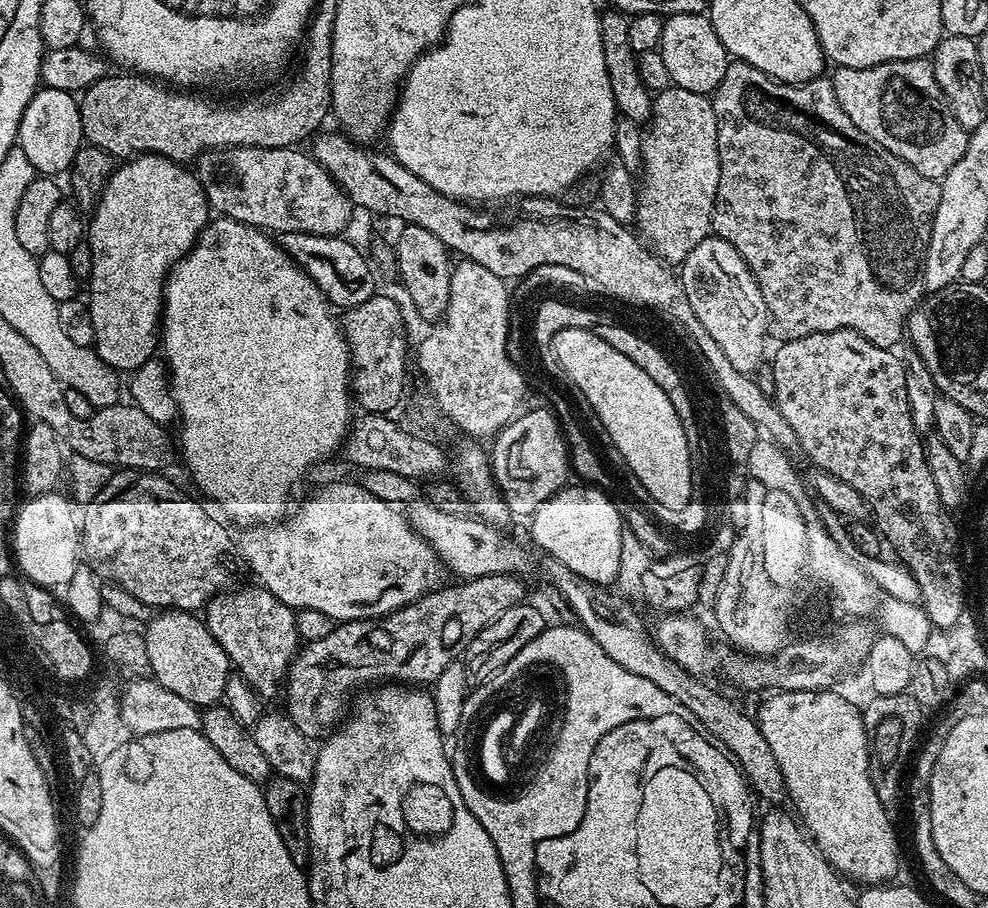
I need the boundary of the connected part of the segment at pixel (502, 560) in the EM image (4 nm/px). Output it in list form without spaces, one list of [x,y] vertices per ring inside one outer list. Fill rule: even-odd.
[[[421,499],[409,503],[406,512],[411,527],[431,545],[441,563],[449,567],[457,579],[473,580],[500,573],[526,578],[536,570],[536,558],[526,547],[469,515],[443,513],[438,506]]]

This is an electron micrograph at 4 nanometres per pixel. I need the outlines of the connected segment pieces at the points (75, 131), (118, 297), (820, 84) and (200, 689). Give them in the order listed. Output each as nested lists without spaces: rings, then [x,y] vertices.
[[[40,88],[26,106],[19,124],[17,147],[26,155],[27,161],[42,176],[58,176],[71,167],[78,149],[84,144],[80,105],[70,92]]]
[[[136,154],[121,164],[124,165],[121,168],[119,165],[108,179],[86,228],[86,241],[93,252],[93,272],[86,281],[86,303],[93,319],[96,353],[106,366],[121,374],[132,374],[157,355],[168,273],[196,244],[200,231],[210,219],[210,207],[201,178],[187,172],[183,163],[164,156]]]
[[[733,59],[726,66],[726,75],[722,77],[722,82],[718,82],[711,102],[714,106],[714,118],[718,122],[720,163],[718,194],[712,211],[712,232],[734,246],[757,280],[766,302],[769,333],[773,337],[776,335],[777,341],[783,342],[848,328],[874,342],[874,346],[895,349],[896,343],[905,339],[908,315],[925,295],[923,268],[931,228],[934,226],[935,210],[938,209],[940,184],[926,178],[926,174],[918,174],[918,170],[914,170],[910,162],[898,158],[898,154],[890,154],[886,146],[878,146],[874,138],[862,134],[862,130],[858,130],[858,126],[850,122],[846,110],[838,106],[831,79],[817,78],[808,80],[805,84],[784,84],[746,62]]]
[[[164,610],[147,621],[142,635],[152,667],[151,679],[157,680],[170,694],[186,698],[201,710],[219,705],[230,677],[230,661],[226,650],[210,634],[207,623],[190,612]]]

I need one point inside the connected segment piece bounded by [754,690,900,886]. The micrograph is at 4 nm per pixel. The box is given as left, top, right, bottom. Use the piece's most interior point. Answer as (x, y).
(819, 738)

